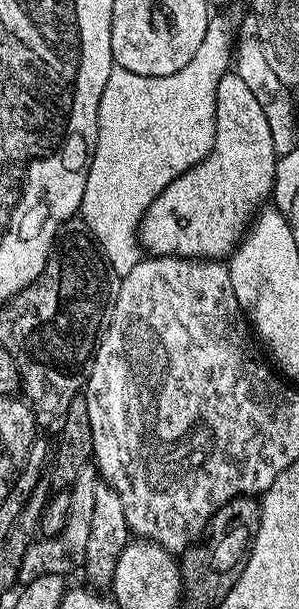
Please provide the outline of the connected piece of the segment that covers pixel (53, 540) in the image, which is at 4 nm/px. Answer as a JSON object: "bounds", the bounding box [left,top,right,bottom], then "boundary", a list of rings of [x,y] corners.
{"bounds":[19,461,99,583],"boundary":[[[94,461],[80,464],[77,470],[77,478],[71,484],[68,496],[69,514],[66,515],[65,526],[58,535],[36,539],[25,552],[21,566],[19,567],[19,580],[22,583],[32,581],[44,574],[57,574],[67,576],[68,573],[79,569],[86,563],[86,547],[89,544],[90,523],[93,522],[94,495],[96,486],[99,483],[98,468]]]}

